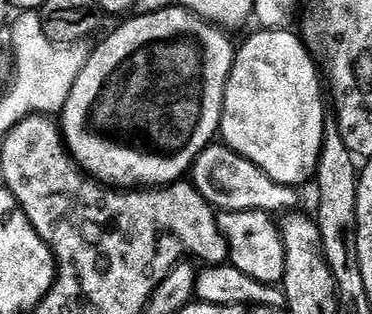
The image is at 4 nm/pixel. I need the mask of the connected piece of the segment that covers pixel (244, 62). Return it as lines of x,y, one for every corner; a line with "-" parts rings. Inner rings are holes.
287,28
256,31
243,43
240,41
235,51
235,62
223,89
221,138
273,180
299,188
319,167
323,136
329,125
328,111
323,111
325,94
319,91
321,74
315,71
316,59
300,35
290,34

